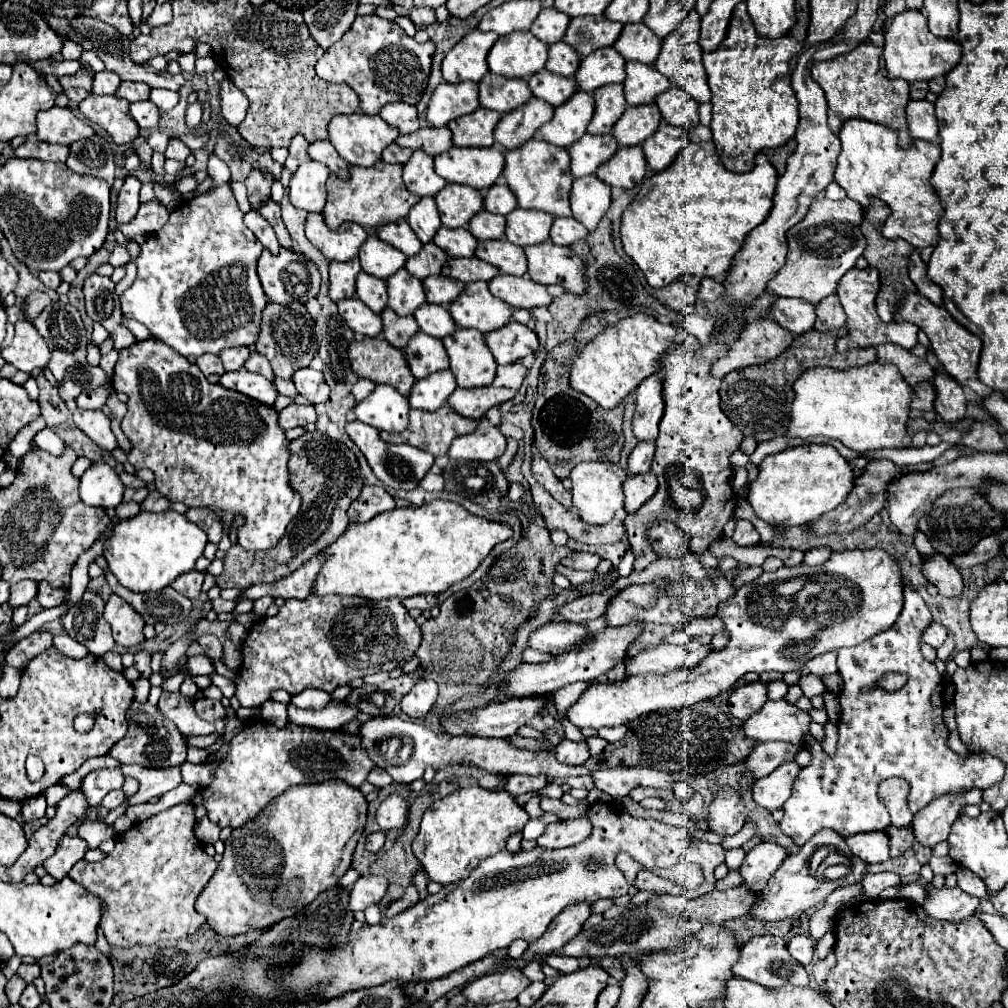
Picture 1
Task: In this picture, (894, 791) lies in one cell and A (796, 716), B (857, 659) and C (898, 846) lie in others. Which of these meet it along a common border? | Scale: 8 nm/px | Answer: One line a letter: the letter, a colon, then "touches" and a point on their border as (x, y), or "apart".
A: apart
B: touches (884, 803)
C: touches (901, 826)

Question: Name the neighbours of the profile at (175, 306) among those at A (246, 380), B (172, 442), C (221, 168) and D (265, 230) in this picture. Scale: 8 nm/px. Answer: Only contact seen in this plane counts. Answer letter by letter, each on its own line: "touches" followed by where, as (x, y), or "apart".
A: apart
B: touches (174, 349)
C: touches (219, 186)
D: touches (252, 232)

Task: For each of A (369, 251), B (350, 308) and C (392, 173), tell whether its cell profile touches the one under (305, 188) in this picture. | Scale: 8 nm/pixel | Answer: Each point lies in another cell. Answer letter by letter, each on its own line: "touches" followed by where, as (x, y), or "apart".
A: apart
B: apart
C: touches (325, 193)

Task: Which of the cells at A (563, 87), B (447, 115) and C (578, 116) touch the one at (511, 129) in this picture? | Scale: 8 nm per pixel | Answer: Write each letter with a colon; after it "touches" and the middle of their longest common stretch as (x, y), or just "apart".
A: touches (544, 100)
B: apart
C: touches (546, 121)

